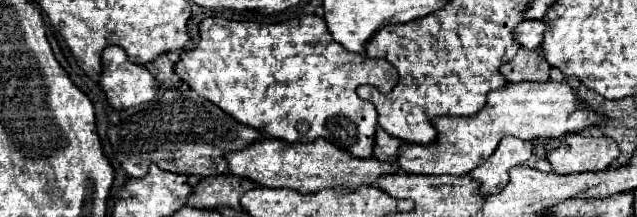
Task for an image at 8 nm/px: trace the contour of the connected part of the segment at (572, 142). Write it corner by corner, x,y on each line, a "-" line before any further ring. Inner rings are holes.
569,134
561,144
549,152
547,160
557,174
575,172
599,172
611,166
619,156
619,146
607,136
581,136

